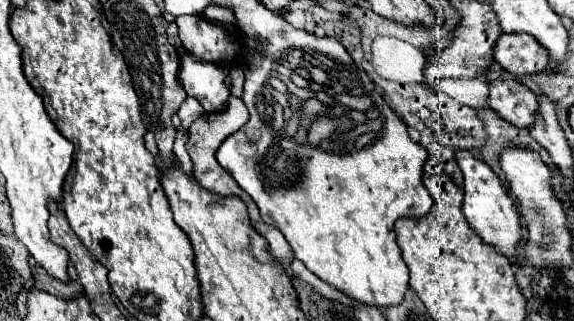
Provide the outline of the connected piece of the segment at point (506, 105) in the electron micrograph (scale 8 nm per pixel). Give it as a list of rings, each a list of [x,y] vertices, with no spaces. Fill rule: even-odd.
[[[496,79],[490,83],[488,105],[514,127],[530,129],[536,121],[536,95],[516,79]]]

